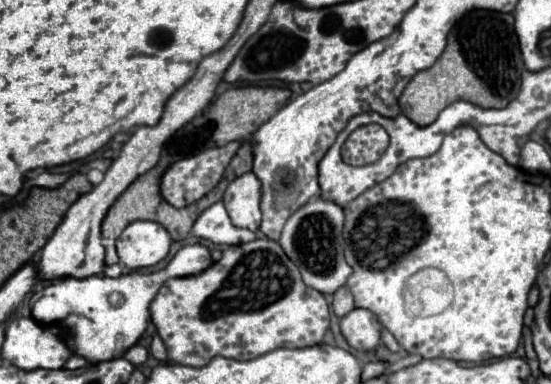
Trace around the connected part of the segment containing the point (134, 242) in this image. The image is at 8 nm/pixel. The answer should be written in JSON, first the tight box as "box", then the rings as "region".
{"box":[116,221,170,269],"region":[[[134,221],[116,239],[120,261],[128,269],[142,269],[160,263],[170,251],[168,231],[154,221]]]}

